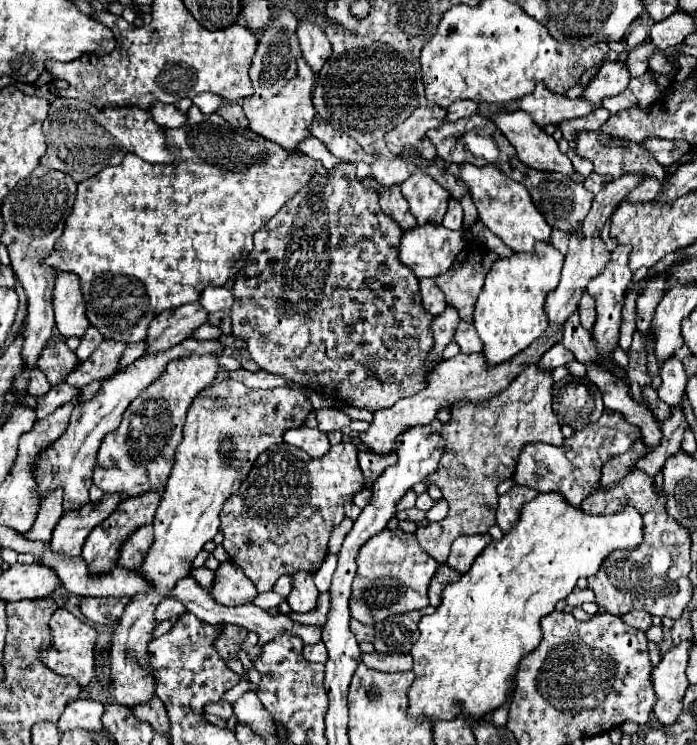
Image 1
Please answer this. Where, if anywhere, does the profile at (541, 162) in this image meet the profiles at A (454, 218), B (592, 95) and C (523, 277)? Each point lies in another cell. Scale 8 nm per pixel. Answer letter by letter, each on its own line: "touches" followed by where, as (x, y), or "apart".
A: apart
B: apart
C: apart

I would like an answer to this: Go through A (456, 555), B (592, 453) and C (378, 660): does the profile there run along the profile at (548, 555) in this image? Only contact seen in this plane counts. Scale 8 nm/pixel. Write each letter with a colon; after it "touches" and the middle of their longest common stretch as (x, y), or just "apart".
A: touches (476, 558)
B: touches (562, 497)
C: touches (413, 660)

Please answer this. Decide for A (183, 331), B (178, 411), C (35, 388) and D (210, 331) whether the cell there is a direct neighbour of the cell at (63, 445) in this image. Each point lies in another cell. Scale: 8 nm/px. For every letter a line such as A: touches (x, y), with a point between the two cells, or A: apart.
A: touches (170, 348)
B: touches (136, 397)
C: apart
D: touches (204, 339)

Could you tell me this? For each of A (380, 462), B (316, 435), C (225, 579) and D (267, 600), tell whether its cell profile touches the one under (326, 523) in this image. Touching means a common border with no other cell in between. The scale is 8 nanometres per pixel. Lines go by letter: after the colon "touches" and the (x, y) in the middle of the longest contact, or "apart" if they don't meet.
A: touches (360, 466)
B: touches (304, 453)
C: touches (245, 574)
D: touches (265, 591)

